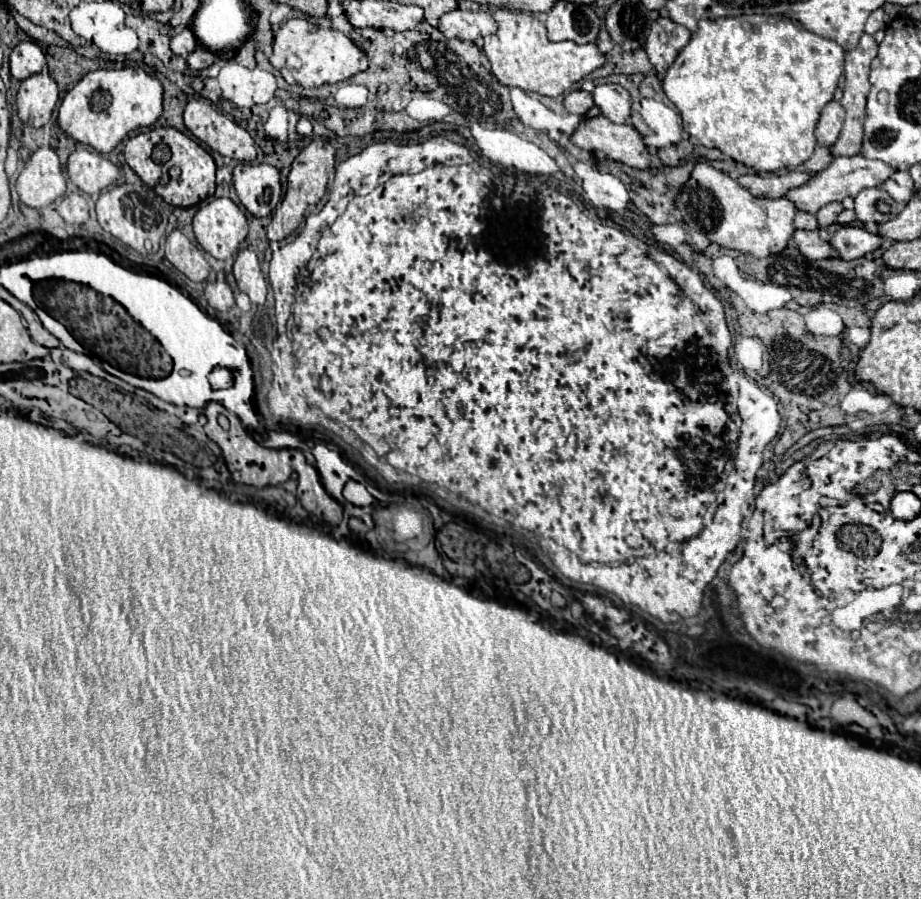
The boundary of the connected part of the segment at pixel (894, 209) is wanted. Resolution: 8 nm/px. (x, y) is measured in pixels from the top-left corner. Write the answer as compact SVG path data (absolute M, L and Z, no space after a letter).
M880 187L862 189L856 197L856 217L862 223L886 223L898 215L898 203Z

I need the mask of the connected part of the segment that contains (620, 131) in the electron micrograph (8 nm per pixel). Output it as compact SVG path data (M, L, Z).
M604 115L582 119L570 141L592 153L602 151L608 159L620 161L628 167L650 167L650 155L642 143L642 135L632 125L616 125Z

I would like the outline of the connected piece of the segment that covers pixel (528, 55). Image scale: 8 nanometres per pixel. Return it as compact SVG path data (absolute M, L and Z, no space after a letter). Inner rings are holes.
M498 9L494 13L494 19L498 23L498 31L490 37L484 37L482 51L490 61L492 75L506 87L520 87L538 95L558 97L582 77L602 67L606 61L606 55L598 51L596 43L576 45L570 41L548 41L546 27L532 13Z

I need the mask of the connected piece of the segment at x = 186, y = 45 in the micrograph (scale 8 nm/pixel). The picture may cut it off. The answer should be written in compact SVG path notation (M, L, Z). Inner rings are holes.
M188 27L182 29L180 33L176 33L176 35L170 39L170 49L172 49L176 55L182 55L182 57L190 55L190 53L196 49L196 45L198 45L198 41L196 41L194 33L192 33Z

